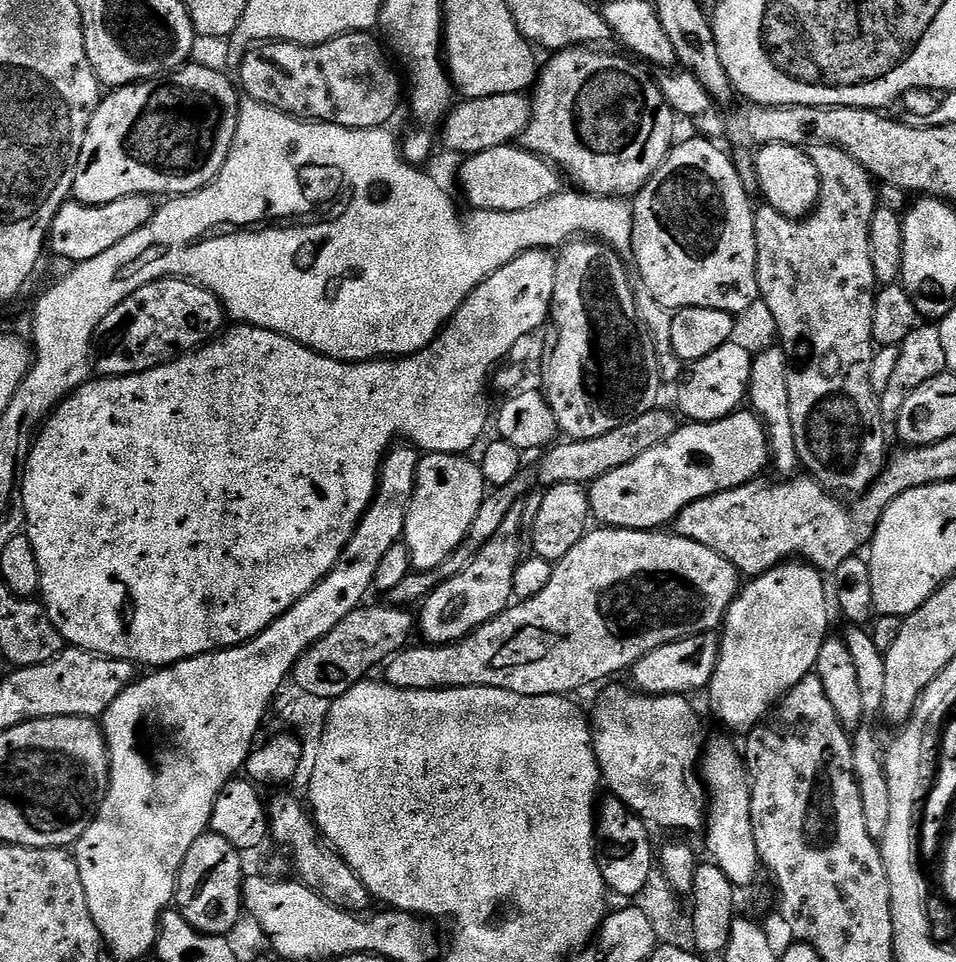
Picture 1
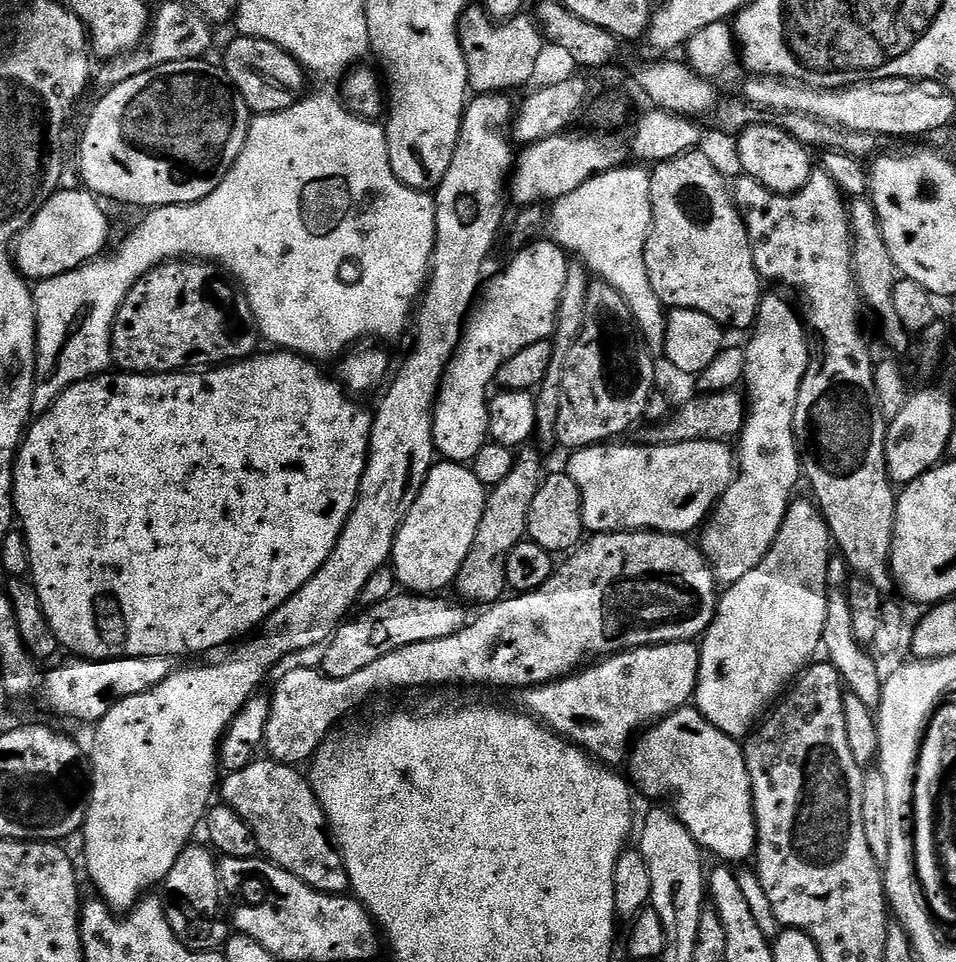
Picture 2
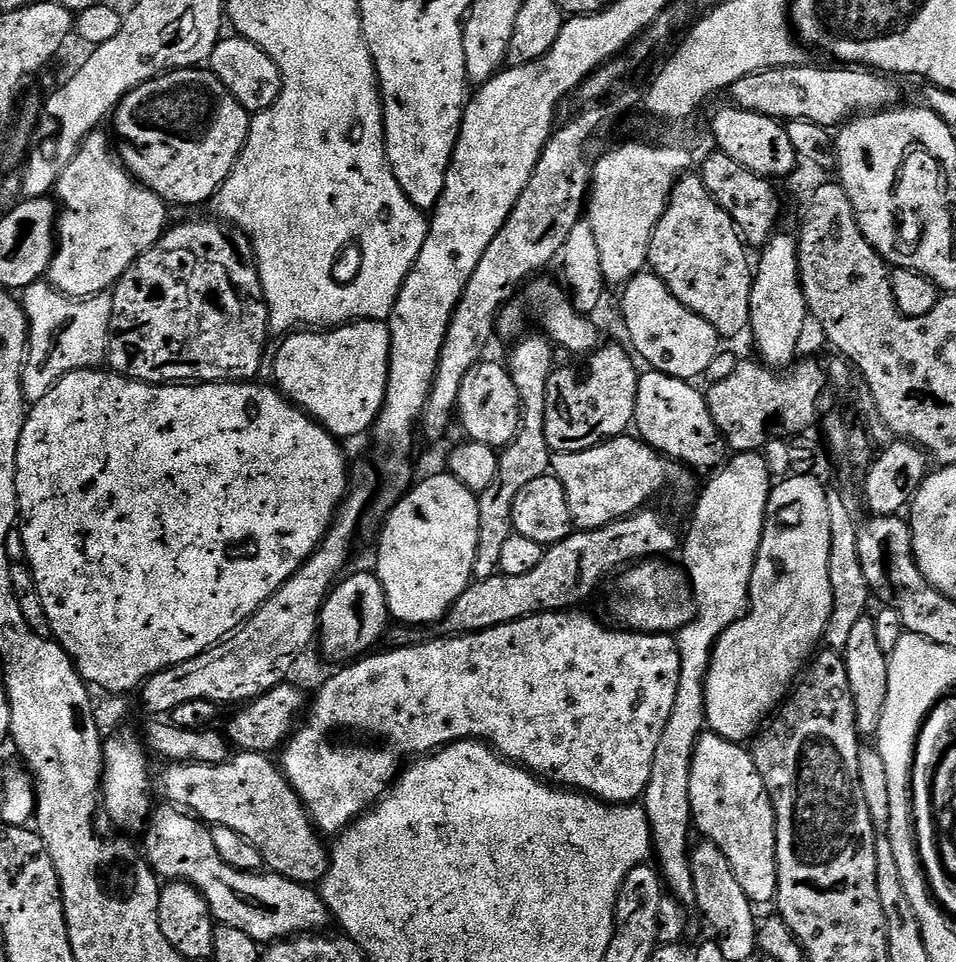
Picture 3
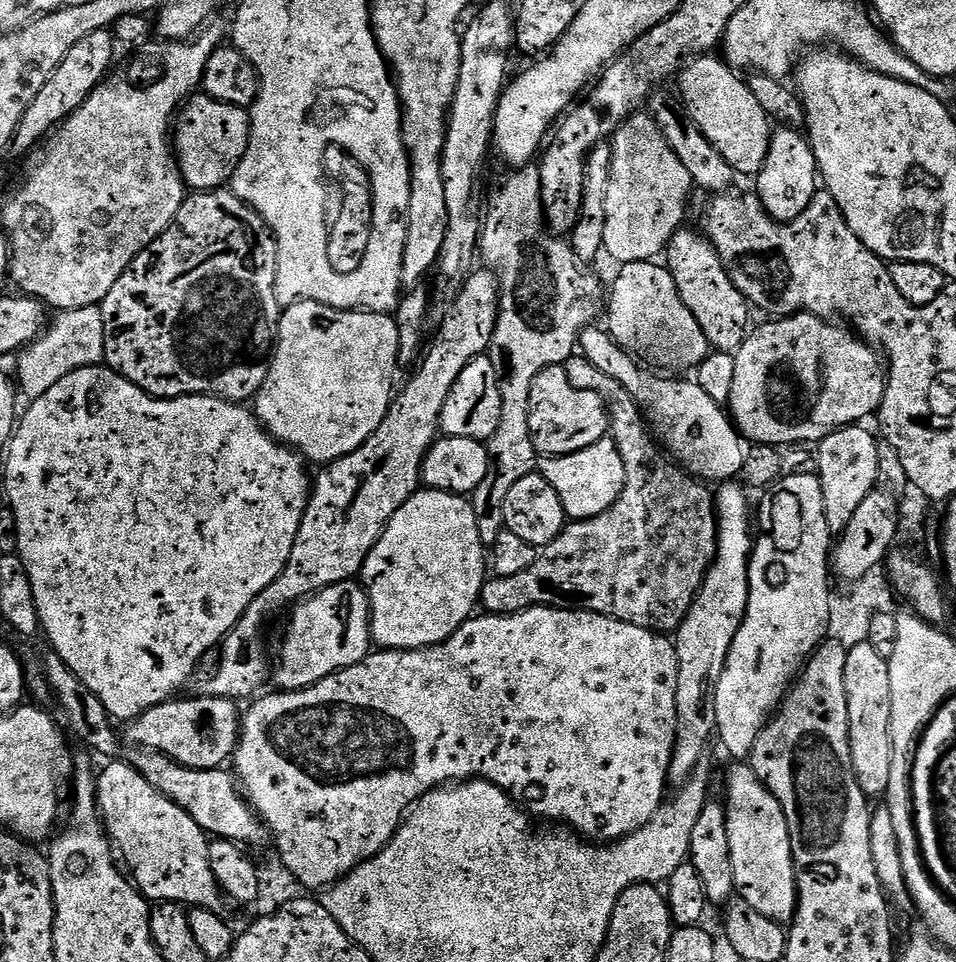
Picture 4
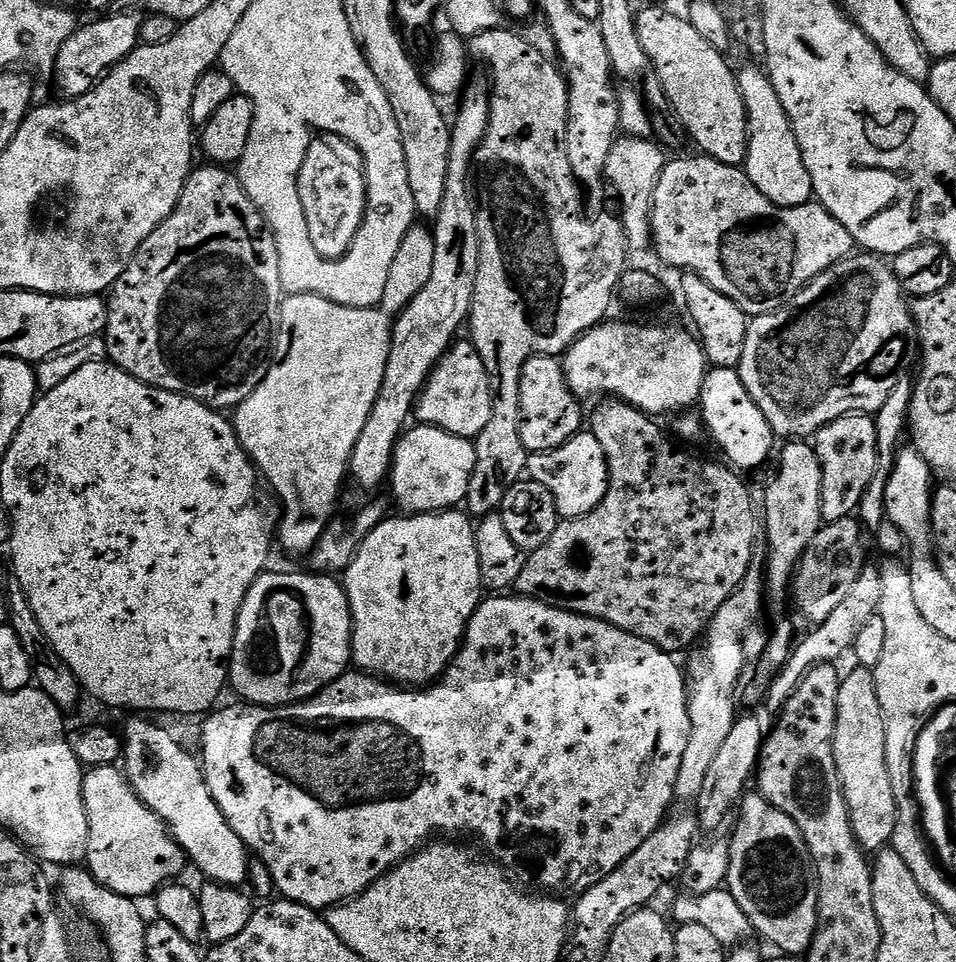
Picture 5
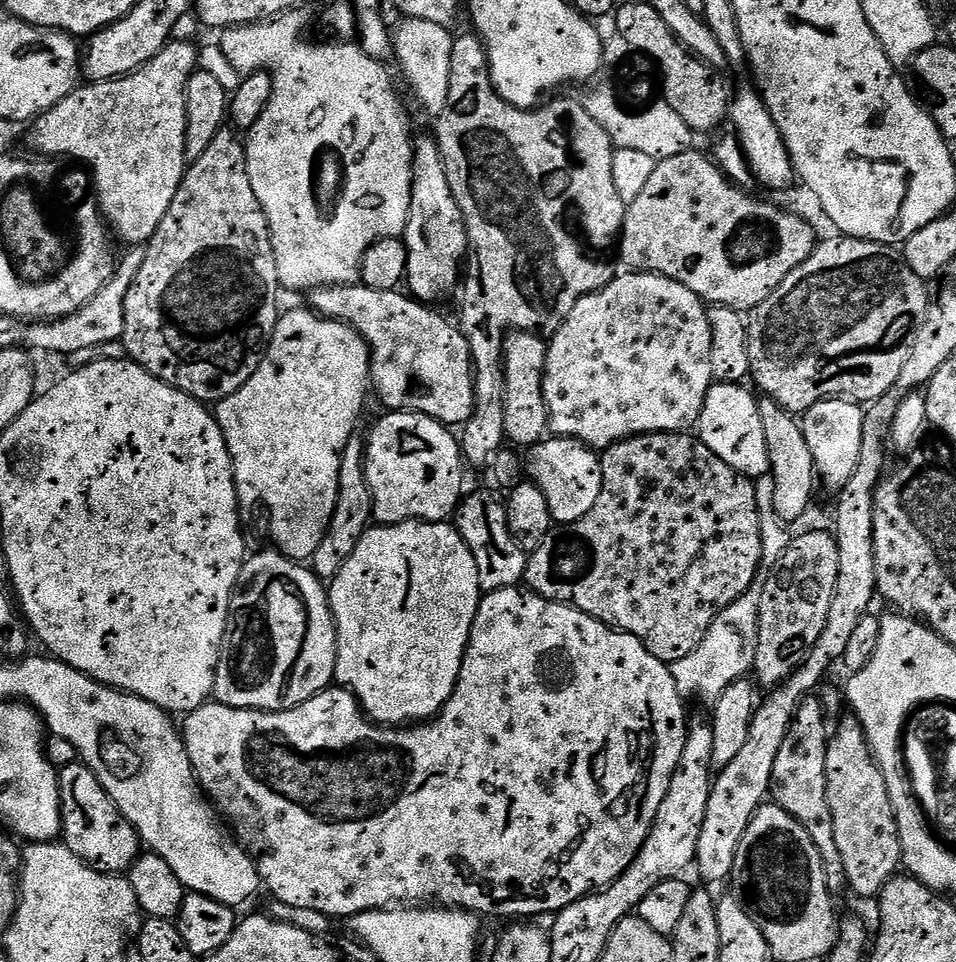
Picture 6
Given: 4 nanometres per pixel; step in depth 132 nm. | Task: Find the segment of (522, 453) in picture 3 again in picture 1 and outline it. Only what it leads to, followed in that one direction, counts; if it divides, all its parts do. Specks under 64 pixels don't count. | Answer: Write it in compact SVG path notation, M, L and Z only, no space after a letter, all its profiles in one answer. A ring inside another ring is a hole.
M519 507L506 514L506 522L498 526L498 534L482 546L478 558L462 574L449 580L441 580L429 596L422 601L420 616L418 612L418 632L425 636L429 645L454 644L464 640L476 628L481 628L495 616L502 615L513 603L512 587L514 570L522 559L519 544L519 528L522 526L522 514Z

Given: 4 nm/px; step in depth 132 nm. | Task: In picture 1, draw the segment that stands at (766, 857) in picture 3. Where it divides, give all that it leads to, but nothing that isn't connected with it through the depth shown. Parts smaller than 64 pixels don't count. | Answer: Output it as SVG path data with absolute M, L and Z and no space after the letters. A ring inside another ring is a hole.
M612 682L605 687L609 688L597 698L596 709L590 712L592 745L598 758L603 787L653 829L673 828L676 832L703 829L706 824L706 789L698 769L706 739L700 733L700 720L688 701L691 699L684 694L650 696L647 692L623 688L616 683L620 682Z

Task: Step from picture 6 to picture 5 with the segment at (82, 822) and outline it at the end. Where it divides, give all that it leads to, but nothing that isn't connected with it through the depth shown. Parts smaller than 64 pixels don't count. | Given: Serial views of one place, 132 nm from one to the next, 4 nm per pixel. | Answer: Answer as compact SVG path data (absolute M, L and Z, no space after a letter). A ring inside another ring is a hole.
M103 764L101 768L88 768L84 774L82 798L86 806L86 826L90 826L88 839L88 858L86 867L103 888L108 888L114 894L122 894L133 898L151 897L158 891L161 884L169 883L186 865L186 857L180 849L180 844L154 810L147 808L138 798L138 794L128 783L128 777L119 767Z

